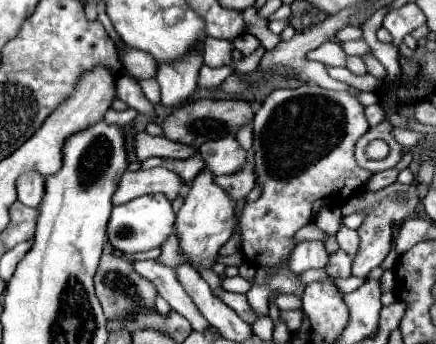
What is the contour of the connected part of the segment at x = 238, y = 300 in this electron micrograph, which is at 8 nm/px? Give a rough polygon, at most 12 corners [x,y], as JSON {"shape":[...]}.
{"shape":[[212,290],[244,322],[252,324],[256,314],[244,294]]}

